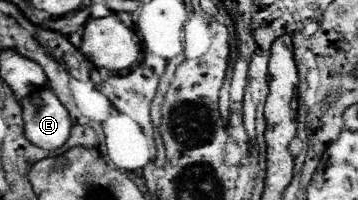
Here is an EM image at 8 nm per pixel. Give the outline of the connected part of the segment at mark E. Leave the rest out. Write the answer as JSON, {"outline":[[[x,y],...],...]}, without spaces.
{"outline":[[[49,88],[33,92],[21,106],[27,140],[45,150],[57,150],[67,142],[73,124],[67,108]]]}

